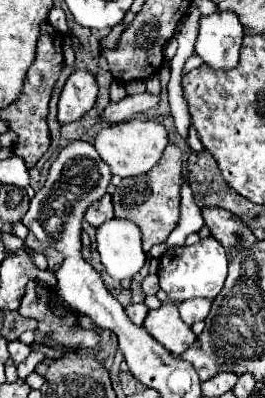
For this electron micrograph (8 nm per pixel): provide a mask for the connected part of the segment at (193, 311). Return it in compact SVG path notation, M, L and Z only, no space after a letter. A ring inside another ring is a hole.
M193 298L180 303L180 317L186 325L192 325L196 321L204 321L211 309L211 301L205 298Z

